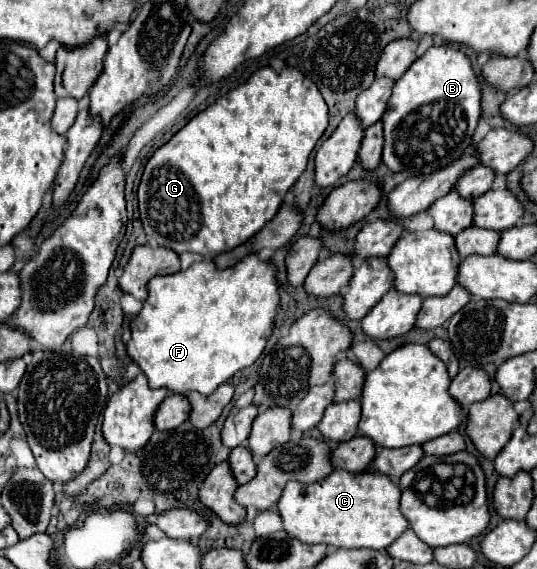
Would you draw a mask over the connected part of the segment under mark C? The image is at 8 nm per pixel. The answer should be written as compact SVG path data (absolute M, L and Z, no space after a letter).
M333 470L327 478L313 482L313 484L299 484L289 482L283 490L281 500L277 502L285 532L305 544L327 544L331 548L373 548L381 550L387 548L403 534L409 524L407 518L399 512L399 482L389 480L375 470L365 470L361 474L351 474L347 470Z

